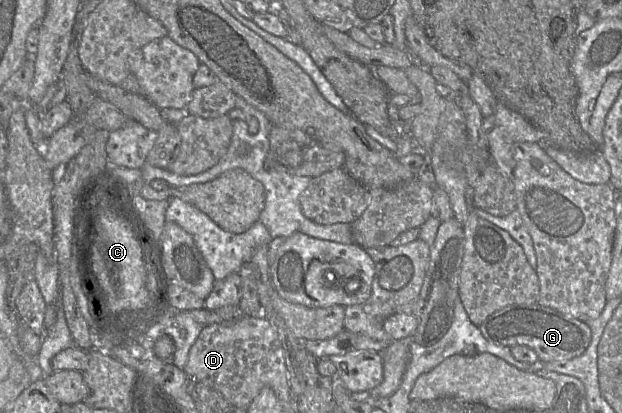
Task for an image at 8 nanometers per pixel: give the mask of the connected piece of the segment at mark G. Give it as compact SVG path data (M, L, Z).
M538 303L509 305L490 315L479 328L493 344L530 347L538 355L539 362L566 361L578 357L586 351L592 339L586 322Z

